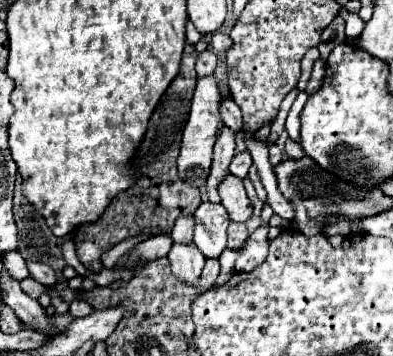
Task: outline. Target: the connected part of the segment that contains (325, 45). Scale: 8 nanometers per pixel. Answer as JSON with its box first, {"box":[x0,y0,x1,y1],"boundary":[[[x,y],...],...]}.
{"box":[317,16,345,60],"boundary":[[[335,16],[335,20],[321,34],[321,42],[317,46],[321,52],[321,58],[325,60],[329,56],[329,52],[341,42],[345,42],[345,20],[341,16]]]}

